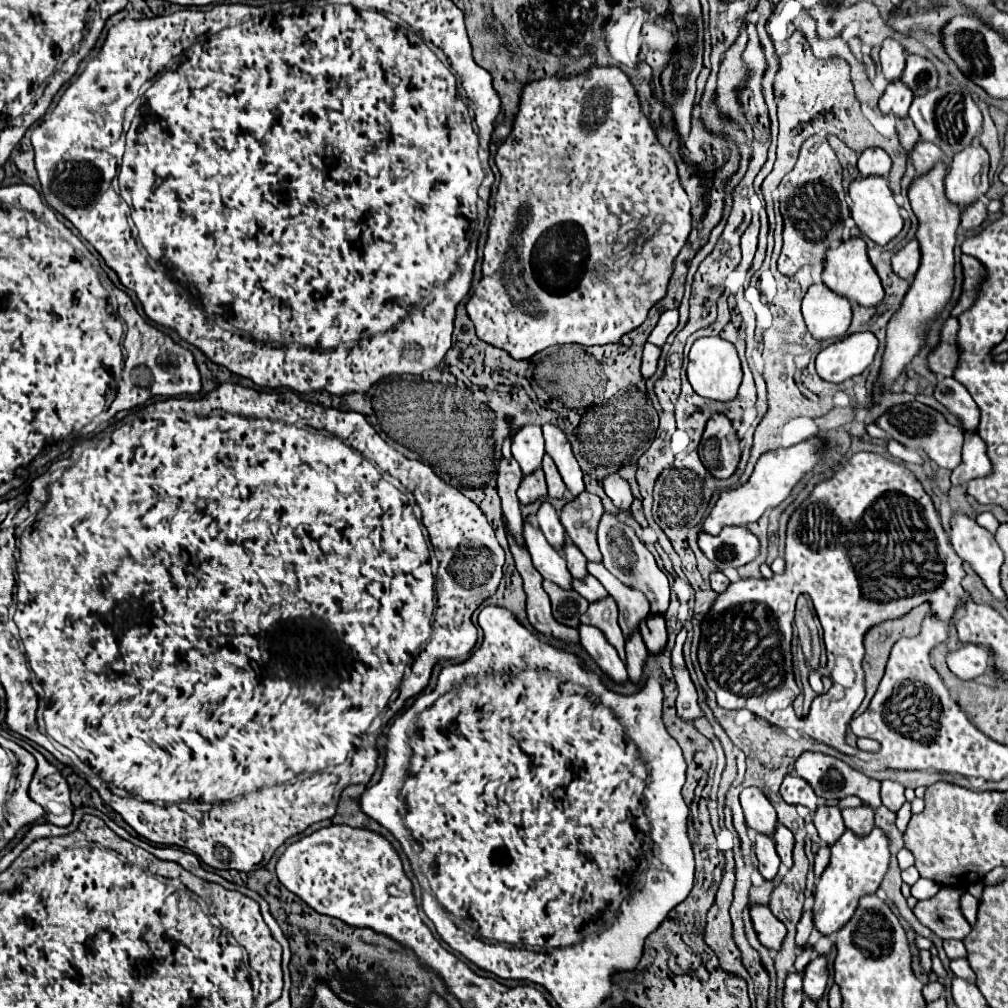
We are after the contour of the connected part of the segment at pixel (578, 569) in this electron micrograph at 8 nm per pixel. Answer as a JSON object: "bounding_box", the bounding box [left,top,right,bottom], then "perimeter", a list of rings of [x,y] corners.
{"bounding_box":[564,538,588,578],"perimeter":[[[564,538],[564,558],[566,558],[566,564],[568,564],[568,570],[574,578],[584,578],[584,574],[588,574],[586,570],[586,558],[584,554],[578,550],[578,546],[574,546],[574,542],[570,538]]]}

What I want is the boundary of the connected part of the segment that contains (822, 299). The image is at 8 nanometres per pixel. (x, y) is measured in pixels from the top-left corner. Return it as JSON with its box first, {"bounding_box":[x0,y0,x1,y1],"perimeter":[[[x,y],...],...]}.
{"bounding_box":[802,284,852,340],"perimeter":[[[812,284],[802,302],[802,314],[814,338],[826,340],[846,334],[852,322],[850,302],[834,294],[826,284]]]}

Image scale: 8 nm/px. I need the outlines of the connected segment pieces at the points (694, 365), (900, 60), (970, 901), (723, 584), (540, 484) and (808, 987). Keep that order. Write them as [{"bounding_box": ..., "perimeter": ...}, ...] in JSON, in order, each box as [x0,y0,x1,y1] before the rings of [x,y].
[{"bounding_box":[688,336,742,400],"perimeter":[[[720,336],[714,338],[698,338],[688,354],[688,382],[692,384],[694,392],[710,398],[710,400],[732,400],[738,394],[740,382],[742,382],[742,368],[740,368],[740,358],[736,354],[734,344],[722,340]]]},{"bounding_box":[880,38,906,82],"perimeter":[[[886,38],[882,44],[882,50],[880,50],[880,62],[882,62],[882,70],[886,74],[886,80],[892,82],[892,78],[900,78],[900,74],[906,66],[904,46],[894,38]]]},{"bounding_box":[960,894,978,924],"perimeter":[[[964,894],[962,896],[962,900],[960,900],[960,906],[962,906],[962,914],[964,914],[964,918],[970,922],[970,924],[974,924],[976,922],[976,910],[978,910],[978,900],[972,896],[972,894]]]},{"bounding_box":[710,572,730,594],"perimeter":[[[712,572],[710,574],[710,586],[712,586],[714,592],[718,592],[718,594],[724,592],[728,588],[728,584],[730,584],[730,580],[722,572]]]},{"bounding_box":[518,468,548,504],"perimeter":[[[536,468],[532,474],[522,476],[520,488],[518,488],[518,500],[522,504],[530,504],[536,498],[546,498],[548,490],[546,490],[546,480],[544,480],[544,472],[540,468]]]},{"bounding_box":[802,956,828,1004],"perimeter":[[[818,956],[814,962],[810,962],[806,966],[806,972],[804,972],[804,988],[802,988],[804,990],[804,996],[818,1004],[822,1000],[826,982],[828,982],[826,958],[824,956]]]}]

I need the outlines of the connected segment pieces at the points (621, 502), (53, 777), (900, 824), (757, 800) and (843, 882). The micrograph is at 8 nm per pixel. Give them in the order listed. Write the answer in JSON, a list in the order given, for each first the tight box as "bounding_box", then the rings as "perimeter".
[{"bounding_box":[602,474,632,510],"perimeter":[[[608,474],[602,478],[602,486],[606,496],[614,502],[614,506],[622,508],[622,510],[630,510],[632,504],[632,492],[626,480],[622,480],[618,474]]]},{"bounding_box":[28,750,74,826],"perimeter":[[[36,750],[32,754],[38,762],[34,778],[28,786],[28,796],[46,810],[46,820],[54,826],[68,826],[72,822],[74,806],[70,802],[70,788],[56,766]]]},{"bounding_box":[896,802,910,834],"perimeter":[[[906,802],[900,810],[898,810],[898,814],[896,814],[896,828],[904,834],[906,832],[906,826],[908,826],[908,820],[910,820],[910,802]]]},{"bounding_box":[740,786,776,836],"perimeter":[[[756,786],[744,788],[740,792],[740,804],[742,804],[744,816],[746,816],[748,828],[752,828],[754,832],[760,832],[760,834],[768,834],[768,836],[774,834],[776,810],[768,802],[764,792],[760,792]]]},{"bounding_box":[812,828,890,936],"perimeter":[[[874,828],[872,834],[864,838],[856,838],[850,830],[846,830],[842,838],[836,842],[836,846],[832,846],[830,864],[816,882],[812,906],[816,930],[824,936],[838,932],[852,918],[860,896],[876,892],[888,870],[888,862],[890,862],[890,842],[880,828]]]}]

